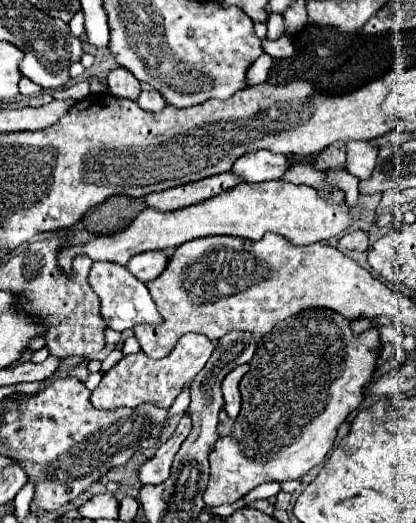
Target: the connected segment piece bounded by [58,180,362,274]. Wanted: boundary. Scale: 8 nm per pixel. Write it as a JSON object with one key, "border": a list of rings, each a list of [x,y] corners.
{"border":[[[270,180],[264,184],[242,184],[234,190],[226,190],[226,194],[218,194],[218,198],[210,198],[206,202],[172,210],[160,212],[156,208],[146,208],[138,218],[122,232],[110,236],[98,236],[90,242],[70,246],[58,254],[58,264],[66,274],[72,272],[72,260],[80,254],[96,260],[108,260],[126,266],[126,262],[140,252],[148,250],[172,250],[184,242],[202,238],[202,236],[238,236],[246,240],[258,240],[266,232],[282,234],[294,244],[314,244],[326,242],[346,230],[352,222],[358,220],[360,206],[352,208],[348,204],[334,206],[318,196],[318,192],[310,186],[296,186],[284,180]]]}

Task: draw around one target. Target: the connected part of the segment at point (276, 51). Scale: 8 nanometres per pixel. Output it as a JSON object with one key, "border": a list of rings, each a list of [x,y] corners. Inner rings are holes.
{"border":[[[282,36],[280,40],[264,40],[264,52],[270,56],[293,56],[294,46],[288,36]]]}

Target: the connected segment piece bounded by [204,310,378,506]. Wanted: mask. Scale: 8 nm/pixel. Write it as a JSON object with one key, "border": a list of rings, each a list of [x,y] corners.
{"border":[[[306,310],[306,314],[296,314],[286,322],[278,322],[258,344],[250,360],[250,370],[240,382],[242,410],[234,422],[232,436],[220,438],[210,452],[210,482],[204,494],[206,506],[230,504],[264,482],[296,480],[310,468],[320,466],[326,452],[332,448],[338,426],[364,398],[364,384],[370,380],[376,364],[376,352],[370,352],[370,348],[376,346],[376,330],[354,336],[350,320],[332,310]]]}

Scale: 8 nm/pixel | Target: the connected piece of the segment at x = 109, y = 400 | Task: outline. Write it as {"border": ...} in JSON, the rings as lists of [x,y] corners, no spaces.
{"border":[[[184,334],[178,340],[176,348],[166,358],[152,360],[152,358],[146,358],[144,352],[124,356],[112,370],[108,370],[102,376],[98,388],[90,396],[90,402],[94,408],[102,408],[102,410],[110,410],[118,406],[134,408],[144,402],[170,408],[170,404],[180,394],[182,386],[190,384],[194,380],[194,374],[198,374],[198,370],[204,368],[214,348],[208,338],[202,338],[202,334]]]}

